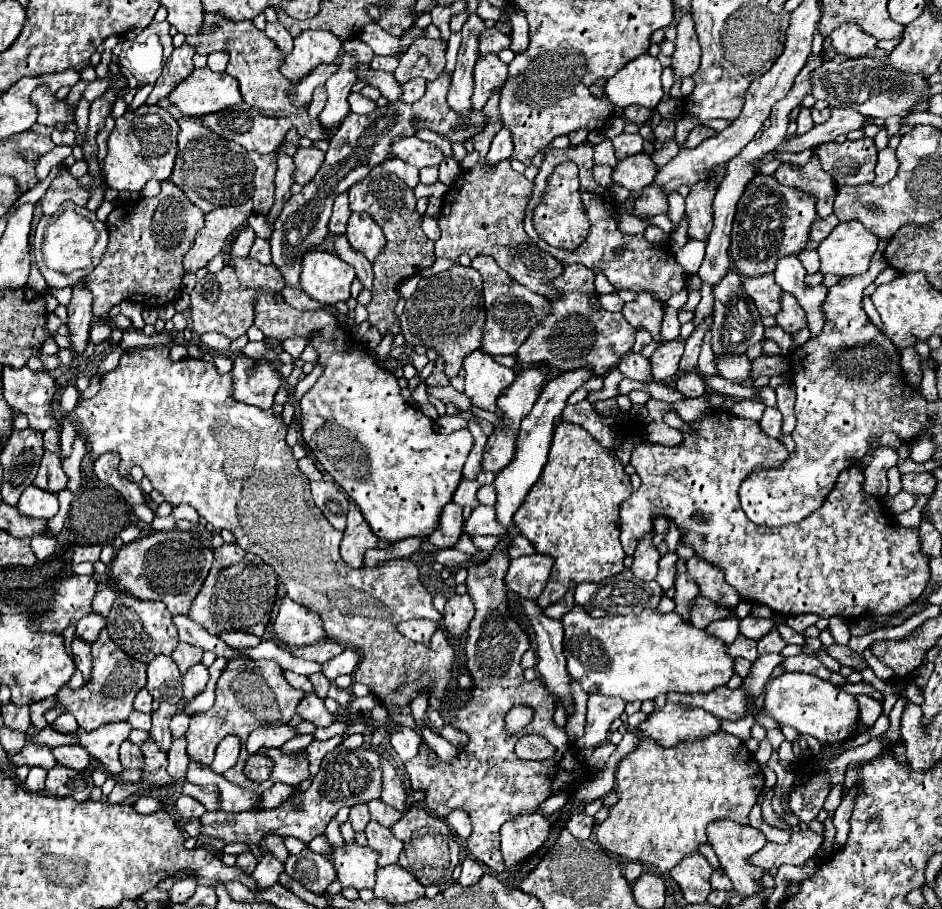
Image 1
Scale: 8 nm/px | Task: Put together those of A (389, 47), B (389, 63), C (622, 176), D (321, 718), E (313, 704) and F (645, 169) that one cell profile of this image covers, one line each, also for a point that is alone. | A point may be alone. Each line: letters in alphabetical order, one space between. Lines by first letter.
A
B
C F
D E

